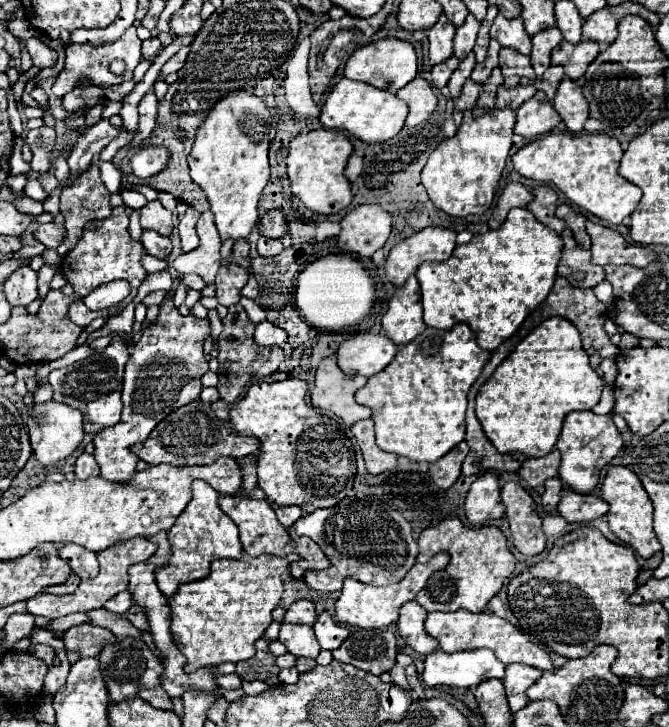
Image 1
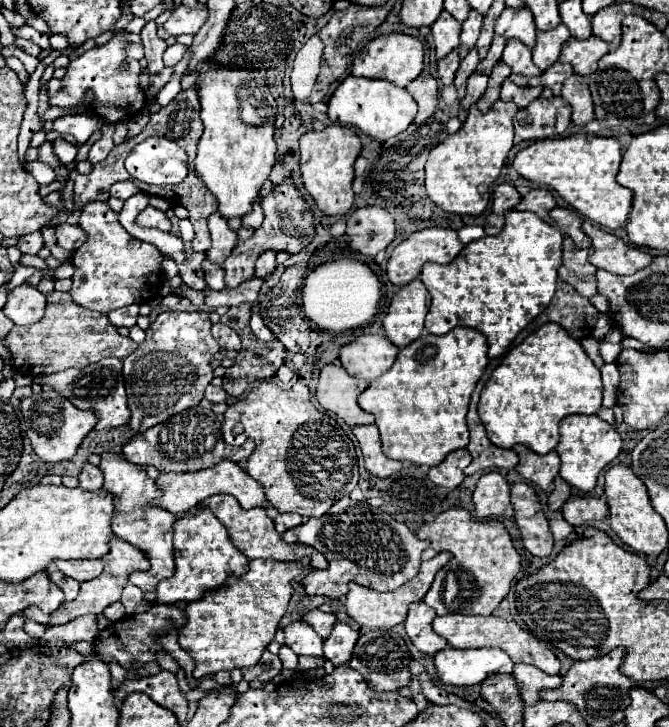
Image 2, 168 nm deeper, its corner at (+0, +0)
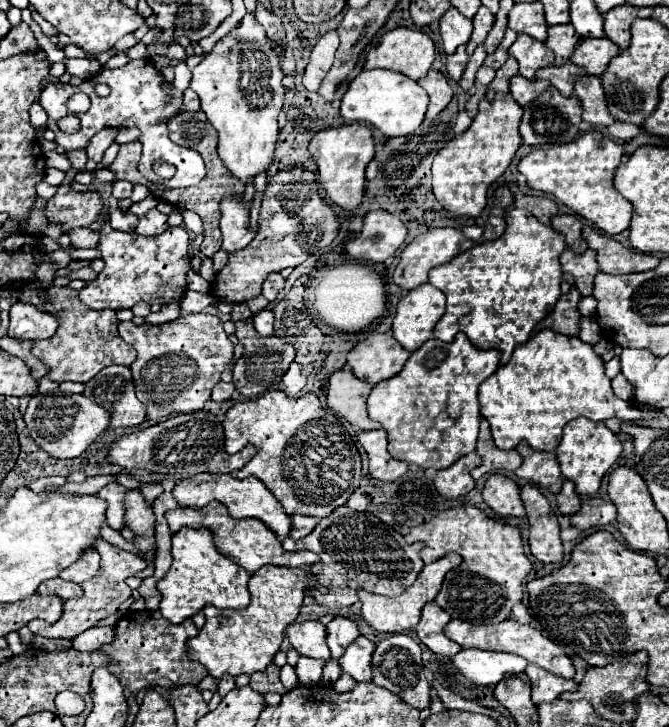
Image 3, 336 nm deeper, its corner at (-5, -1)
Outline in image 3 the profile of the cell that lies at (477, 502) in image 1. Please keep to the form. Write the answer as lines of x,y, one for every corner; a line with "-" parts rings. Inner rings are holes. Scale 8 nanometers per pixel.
492,474
486,480
486,486
482,490
484,502
500,516
518,516
522,518
526,510
522,508
520,490
518,484
504,474

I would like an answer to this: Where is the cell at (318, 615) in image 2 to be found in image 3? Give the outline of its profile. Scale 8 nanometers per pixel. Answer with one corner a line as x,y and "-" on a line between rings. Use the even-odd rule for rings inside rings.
336,616
330,624
328,624
328,648
330,648
330,658
338,660
346,648
360,636
358,626
342,616

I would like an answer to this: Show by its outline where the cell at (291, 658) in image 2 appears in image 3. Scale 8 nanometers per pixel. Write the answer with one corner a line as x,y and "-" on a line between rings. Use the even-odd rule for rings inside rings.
300,656
298,664
296,664
296,674
302,686
316,686
322,678
322,668
324,668
324,660
316,660
316,658
304,658

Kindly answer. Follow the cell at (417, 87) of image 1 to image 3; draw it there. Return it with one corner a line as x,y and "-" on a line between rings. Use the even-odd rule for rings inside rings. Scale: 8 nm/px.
430,70
424,78
420,78
418,82
430,96
430,104
428,104
428,112
426,112
426,118
432,120
436,118
452,100
454,92
448,84
448,80
444,78
442,72
436,72
436,70

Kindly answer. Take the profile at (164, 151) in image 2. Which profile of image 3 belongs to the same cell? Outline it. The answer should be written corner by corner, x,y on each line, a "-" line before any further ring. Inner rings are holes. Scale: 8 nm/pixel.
132,60
130,64
122,66
122,68
116,68
116,70
108,70
108,68
102,68
100,74
96,74
92,80
86,80
84,84
72,88
70,84
64,84
66,90
60,90
58,92
58,86
60,82
50,82
44,90
42,90
42,96
40,96
40,104
42,108
46,110
48,114
48,128
56,134
56,142
66,150
66,152
72,152
72,150
84,150
88,144
90,144
90,138
100,130
100,128
138,128
140,130
140,144
142,144
142,158
140,158
140,174
144,178
148,178
150,182
154,184
164,184
168,188
186,188
186,186
194,186
202,180
202,176
206,174
206,168
204,168
204,161
200,154
193,149
176,146
170,138
168,138
168,120
178,116
182,112
182,92
176,90
176,88
162,88
164,84
164,76
160,70
154,68
154,64
150,60
-
96,84
108,84
110,86
110,94
108,96
98,96
94,92
94,86
-
76,92
84,92
90,96
90,110
86,114
80,114
80,122
82,122
82,128
80,132
76,134
66,134
62,132
56,122
64,116
68,116
68,108
66,108
66,102
72,94
-
154,160
166,160
168,164
174,164
176,166
176,176
170,178
170,180
164,180
160,178
154,170
152,170
152,162

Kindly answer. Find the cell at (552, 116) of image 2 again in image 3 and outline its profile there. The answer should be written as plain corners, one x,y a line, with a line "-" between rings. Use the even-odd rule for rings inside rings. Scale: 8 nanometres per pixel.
550,86
546,92
542,92
532,104
524,106
524,118
520,124
520,136
524,144
538,146
538,144
564,144
572,142
580,132
582,122
582,104
576,96
564,98
554,86

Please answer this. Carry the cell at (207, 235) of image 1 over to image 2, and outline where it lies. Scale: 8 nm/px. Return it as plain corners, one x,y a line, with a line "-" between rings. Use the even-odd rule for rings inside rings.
219,213
209,215
207,225
209,225
209,233
211,233
213,243
211,243
211,249
205,253
205,257
213,265
223,265
223,261
229,257
231,249
237,245
237,233
231,231
227,221

